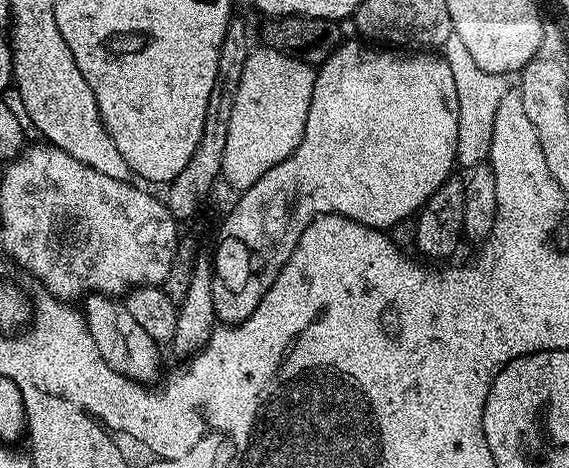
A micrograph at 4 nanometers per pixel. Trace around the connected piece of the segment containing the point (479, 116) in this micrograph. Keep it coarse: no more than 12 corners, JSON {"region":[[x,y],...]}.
{"region":[[462,38],[442,55],[458,89],[456,164],[470,170],[492,151],[507,79],[470,58]]}

